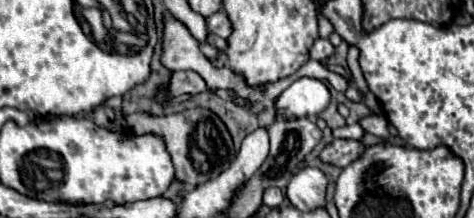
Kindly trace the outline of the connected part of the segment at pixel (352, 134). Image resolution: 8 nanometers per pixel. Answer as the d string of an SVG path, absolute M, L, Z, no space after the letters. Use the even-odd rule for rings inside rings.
M358 123L332 129L332 137L334 137L334 139L360 139L362 133L364 133L364 129L362 129Z

